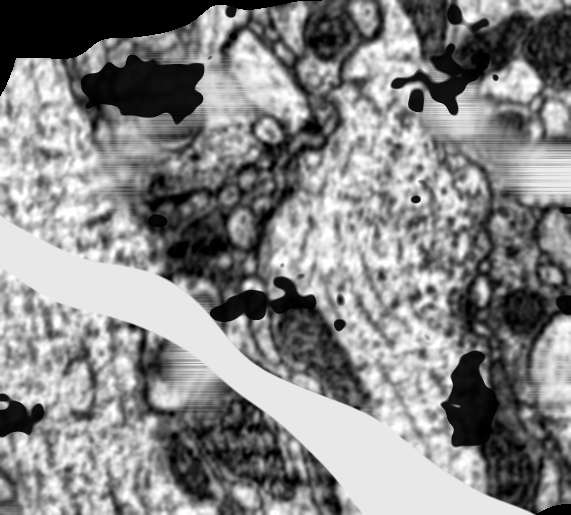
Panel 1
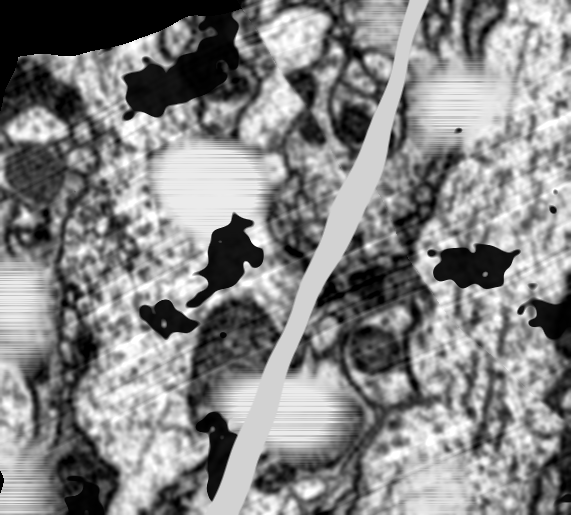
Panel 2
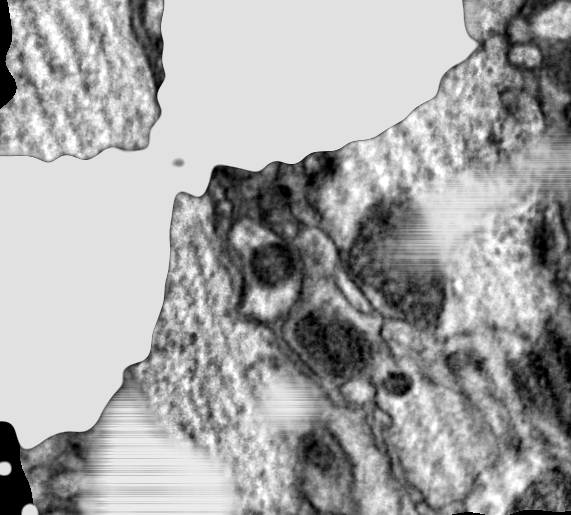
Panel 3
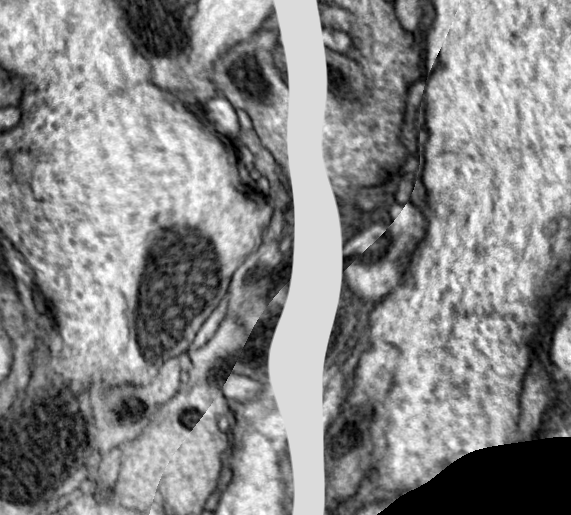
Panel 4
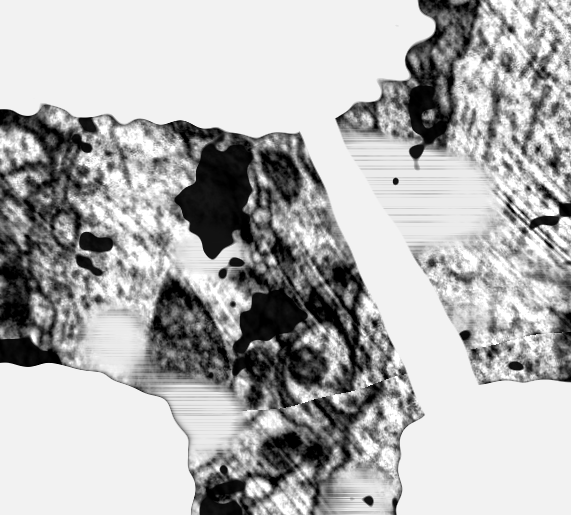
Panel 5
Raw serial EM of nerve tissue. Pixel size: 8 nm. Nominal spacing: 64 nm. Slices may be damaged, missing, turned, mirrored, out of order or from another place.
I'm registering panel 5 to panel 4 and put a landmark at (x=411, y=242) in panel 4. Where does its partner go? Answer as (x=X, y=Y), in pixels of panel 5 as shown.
(x=340, y=370)

